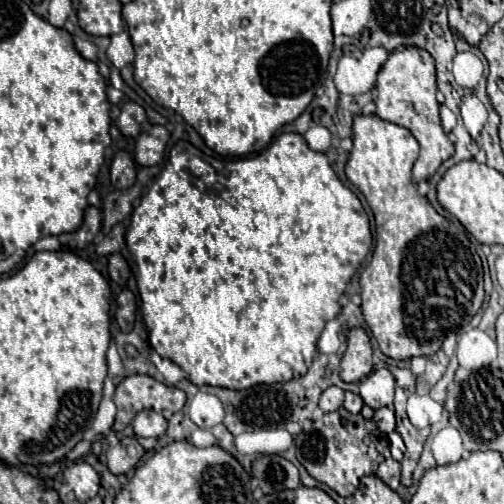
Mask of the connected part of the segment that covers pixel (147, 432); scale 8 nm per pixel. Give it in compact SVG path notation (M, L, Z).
M139 411L133 419L133 429L137 437L161 437L167 431L167 421L161 413Z

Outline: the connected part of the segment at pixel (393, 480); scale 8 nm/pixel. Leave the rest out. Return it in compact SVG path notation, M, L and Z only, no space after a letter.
M385 459L379 469L377 469L377 477L387 483L391 489L399 487L399 479L401 479L401 465L395 459Z

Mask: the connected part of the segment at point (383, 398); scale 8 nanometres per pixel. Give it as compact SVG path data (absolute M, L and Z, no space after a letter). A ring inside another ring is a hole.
M375 369L369 377L359 383L359 397L371 409L391 407L393 405L395 377L389 369Z

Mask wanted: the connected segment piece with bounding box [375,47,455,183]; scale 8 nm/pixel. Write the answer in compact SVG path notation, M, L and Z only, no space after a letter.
M405 47L389 53L387 63L381 67L377 77L377 115L383 121L405 127L421 145L419 159L413 165L413 181L419 183L429 179L443 161L447 161L455 149L447 133L441 127L439 119L439 101L437 101L437 81L435 81L435 63L433 57L419 47Z

